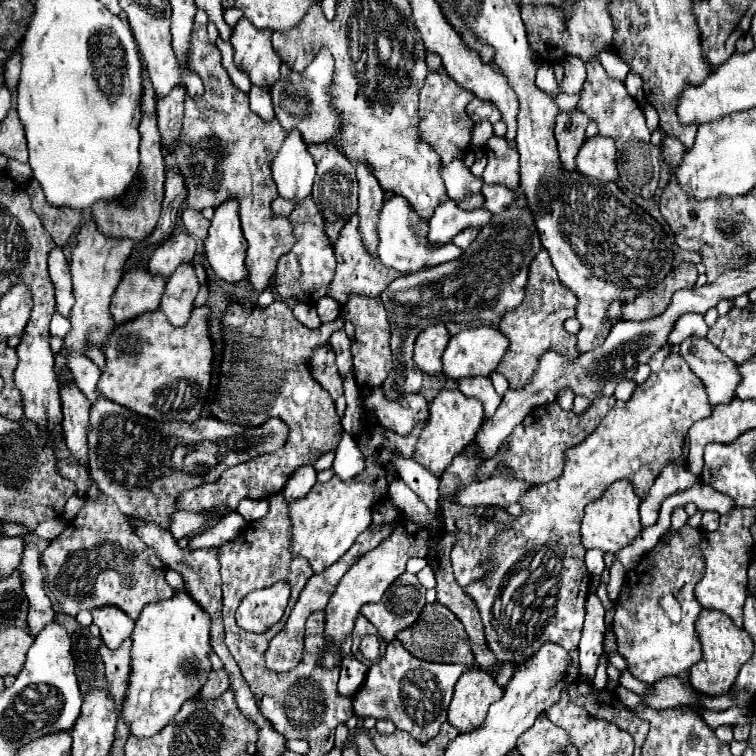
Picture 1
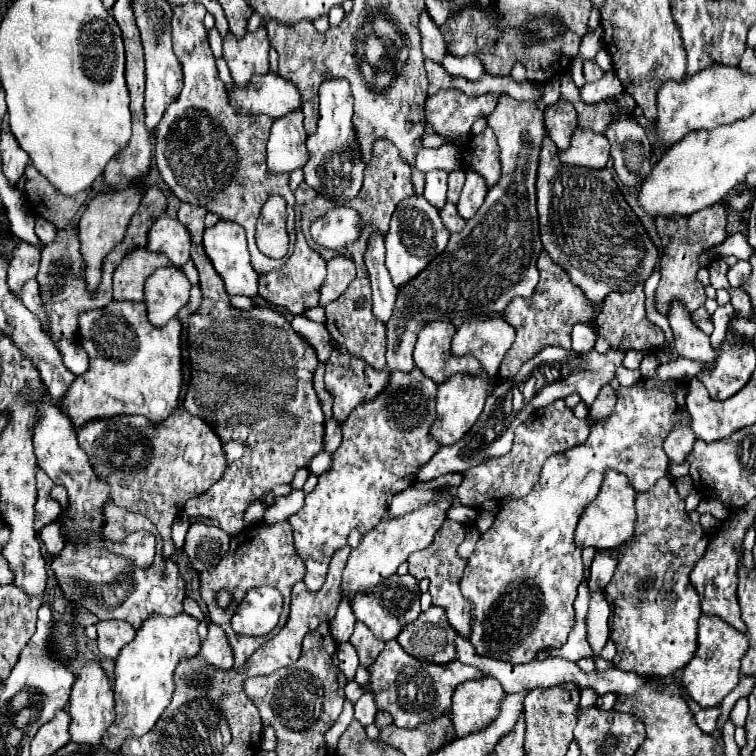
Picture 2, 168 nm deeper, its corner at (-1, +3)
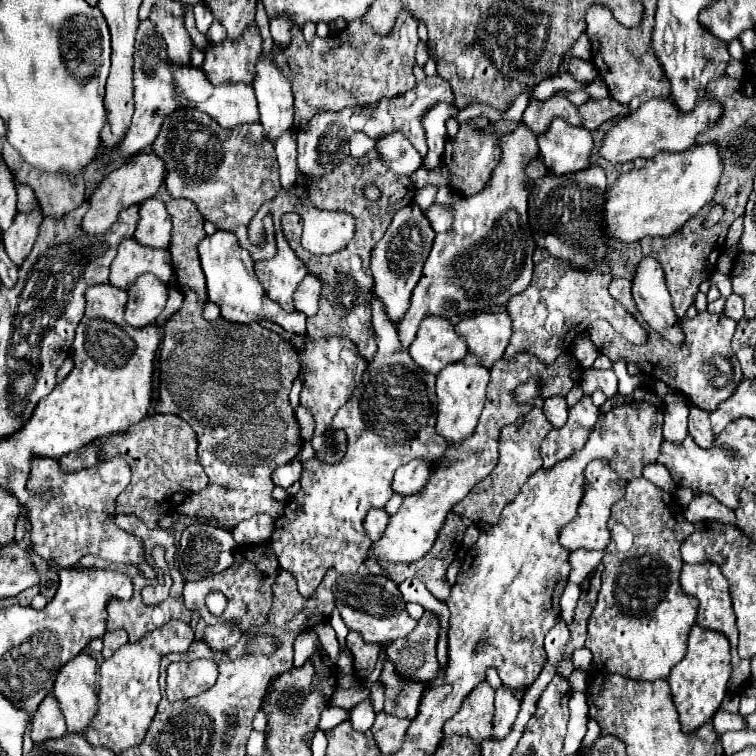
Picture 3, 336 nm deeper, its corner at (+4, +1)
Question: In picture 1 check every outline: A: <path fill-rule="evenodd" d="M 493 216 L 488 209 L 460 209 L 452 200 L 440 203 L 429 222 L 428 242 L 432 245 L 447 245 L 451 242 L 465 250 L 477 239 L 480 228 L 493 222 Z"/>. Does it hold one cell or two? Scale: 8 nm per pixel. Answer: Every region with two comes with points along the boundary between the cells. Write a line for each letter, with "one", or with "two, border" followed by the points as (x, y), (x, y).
A: two, border (478, 230), (472, 227), (464, 228), (451, 241)

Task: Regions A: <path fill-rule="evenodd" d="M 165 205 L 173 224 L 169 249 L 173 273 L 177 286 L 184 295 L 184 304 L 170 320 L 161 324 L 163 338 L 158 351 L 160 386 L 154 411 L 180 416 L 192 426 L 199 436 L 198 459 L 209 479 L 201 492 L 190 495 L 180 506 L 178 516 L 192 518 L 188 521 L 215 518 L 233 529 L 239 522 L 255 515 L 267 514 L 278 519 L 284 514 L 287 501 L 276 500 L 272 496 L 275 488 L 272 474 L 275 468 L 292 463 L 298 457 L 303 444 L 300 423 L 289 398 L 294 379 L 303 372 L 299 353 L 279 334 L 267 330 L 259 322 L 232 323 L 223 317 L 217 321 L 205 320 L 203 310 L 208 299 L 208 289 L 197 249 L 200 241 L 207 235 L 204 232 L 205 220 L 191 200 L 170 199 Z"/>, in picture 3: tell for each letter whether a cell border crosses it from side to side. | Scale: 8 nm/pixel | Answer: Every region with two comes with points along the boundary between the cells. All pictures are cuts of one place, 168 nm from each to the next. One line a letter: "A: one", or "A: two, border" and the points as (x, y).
A: one

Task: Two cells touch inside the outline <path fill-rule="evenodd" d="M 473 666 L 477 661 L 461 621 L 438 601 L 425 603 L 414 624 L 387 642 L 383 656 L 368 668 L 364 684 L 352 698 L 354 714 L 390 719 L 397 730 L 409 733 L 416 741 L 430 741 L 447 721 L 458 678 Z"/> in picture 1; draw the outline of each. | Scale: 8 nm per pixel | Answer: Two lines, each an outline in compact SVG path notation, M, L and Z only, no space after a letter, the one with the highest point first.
M438 601L434 603L425 603L420 616L407 629L398 632L396 639L400 640L404 649L422 659L431 663L462 664L473 668L477 666L474 652L469 647L469 637L465 632L465 627L456 615L441 605Z
M400 640L387 642L383 656L366 672L364 684L359 687L353 700L356 716L390 719L397 730L409 733L416 741L427 742L436 737L448 718L448 709L458 678L468 665L431 663L418 659L404 649Z

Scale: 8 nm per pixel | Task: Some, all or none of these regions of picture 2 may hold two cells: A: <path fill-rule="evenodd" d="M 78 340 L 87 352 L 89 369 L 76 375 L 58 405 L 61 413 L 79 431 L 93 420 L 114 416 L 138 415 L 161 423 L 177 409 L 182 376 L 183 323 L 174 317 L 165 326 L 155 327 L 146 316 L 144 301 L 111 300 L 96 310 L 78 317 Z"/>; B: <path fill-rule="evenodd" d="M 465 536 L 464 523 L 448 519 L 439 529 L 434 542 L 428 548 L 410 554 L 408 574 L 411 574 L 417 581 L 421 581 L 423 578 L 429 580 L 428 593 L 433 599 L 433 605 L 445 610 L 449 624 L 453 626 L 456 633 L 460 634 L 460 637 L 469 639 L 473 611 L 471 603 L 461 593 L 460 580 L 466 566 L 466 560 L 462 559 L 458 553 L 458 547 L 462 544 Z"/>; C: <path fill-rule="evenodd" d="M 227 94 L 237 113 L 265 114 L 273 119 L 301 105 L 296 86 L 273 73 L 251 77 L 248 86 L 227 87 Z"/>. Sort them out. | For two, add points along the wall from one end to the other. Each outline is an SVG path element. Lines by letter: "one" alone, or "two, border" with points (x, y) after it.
A: one
B: one
C: one

